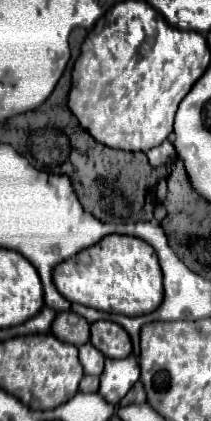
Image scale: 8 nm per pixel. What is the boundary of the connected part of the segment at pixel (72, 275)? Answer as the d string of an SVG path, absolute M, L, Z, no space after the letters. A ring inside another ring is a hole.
M108 234L98 244L60 262L54 268L54 286L68 302L124 316L150 314L164 296L162 270L154 248L136 236L122 234Z

